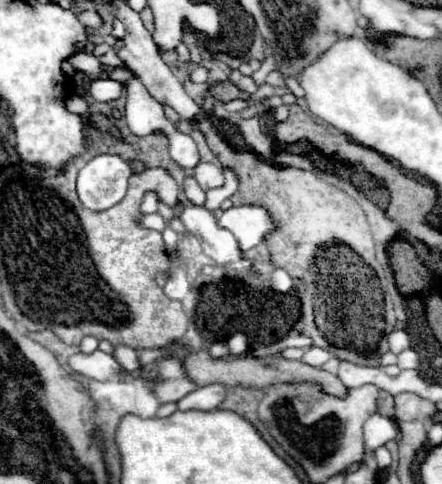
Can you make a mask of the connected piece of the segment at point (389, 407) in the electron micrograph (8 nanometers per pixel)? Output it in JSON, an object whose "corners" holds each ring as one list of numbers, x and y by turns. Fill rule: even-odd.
{"corners":[[379,392,379,410,377,410,379,414,383,414,383,416,393,416,393,396,389,394,389,392]]}

